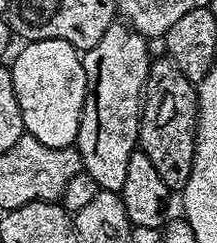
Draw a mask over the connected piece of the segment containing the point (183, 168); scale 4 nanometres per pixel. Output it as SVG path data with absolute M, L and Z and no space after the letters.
M167 57L153 58L148 66L148 80L140 109L139 150L150 157L154 170L170 189L183 189L190 181L190 169L194 165L196 144L196 87Z

